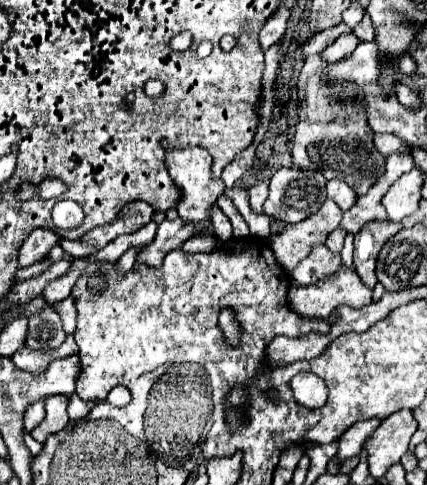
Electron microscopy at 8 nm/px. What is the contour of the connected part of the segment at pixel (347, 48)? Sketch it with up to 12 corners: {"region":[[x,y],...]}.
{"region":[[354,34],[340,36],[322,56],[328,62],[346,60],[360,38]]}

